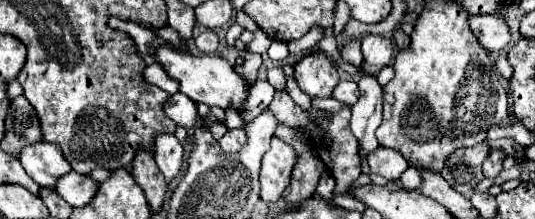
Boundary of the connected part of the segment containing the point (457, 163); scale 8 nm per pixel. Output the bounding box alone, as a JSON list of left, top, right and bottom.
[442,141,492,197]

